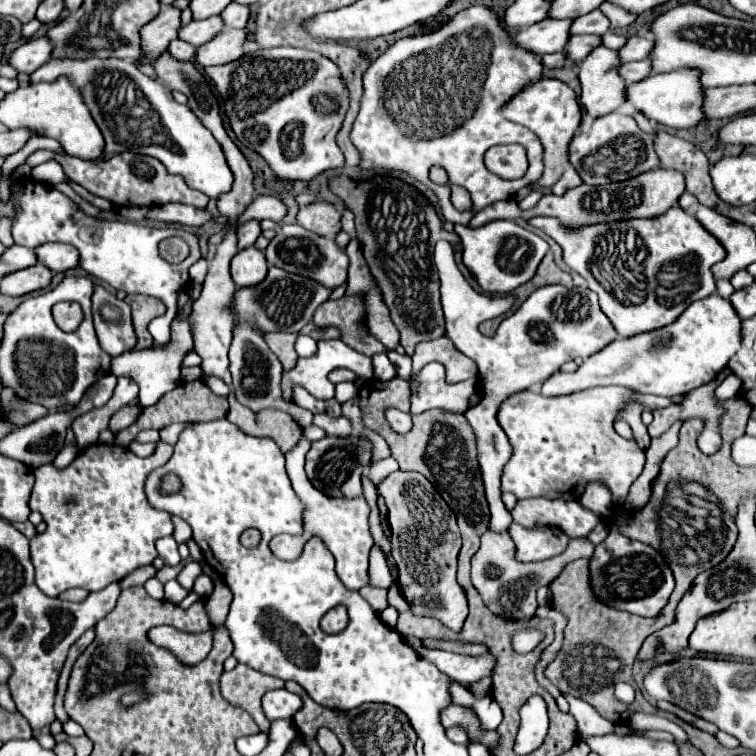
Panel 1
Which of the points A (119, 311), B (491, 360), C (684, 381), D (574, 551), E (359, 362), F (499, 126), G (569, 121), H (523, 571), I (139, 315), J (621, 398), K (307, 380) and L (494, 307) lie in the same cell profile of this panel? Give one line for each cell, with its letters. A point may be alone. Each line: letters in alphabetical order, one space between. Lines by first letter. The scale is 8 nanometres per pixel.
A
B L
C
D H
E K
F
G
I
J

